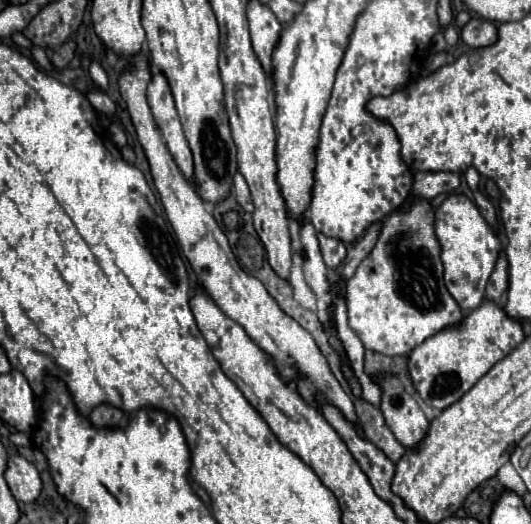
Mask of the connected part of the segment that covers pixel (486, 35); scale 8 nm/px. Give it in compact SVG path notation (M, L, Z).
M471 17L469 23L461 29L461 39L469 47L485 47L495 43L497 27L491 21L485 21L481 17Z

